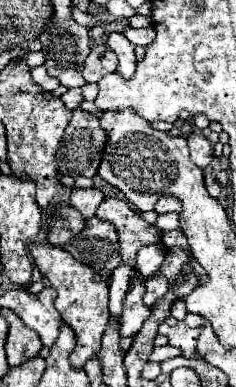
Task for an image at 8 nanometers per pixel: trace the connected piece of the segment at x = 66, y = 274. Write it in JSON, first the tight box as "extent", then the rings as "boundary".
{"extent":[30,243,110,369],"boundary":[[[32,243],[30,255],[32,255],[34,263],[38,265],[42,277],[46,277],[50,281],[50,285],[58,291],[54,305],[60,311],[64,323],[68,323],[72,327],[72,331],[76,333],[76,349],[70,355],[70,363],[72,363],[72,367],[82,369],[92,357],[98,355],[102,335],[108,327],[108,319],[110,319],[110,315],[108,315],[108,281],[94,269],[78,263],[68,251],[54,247],[50,243]]]}

